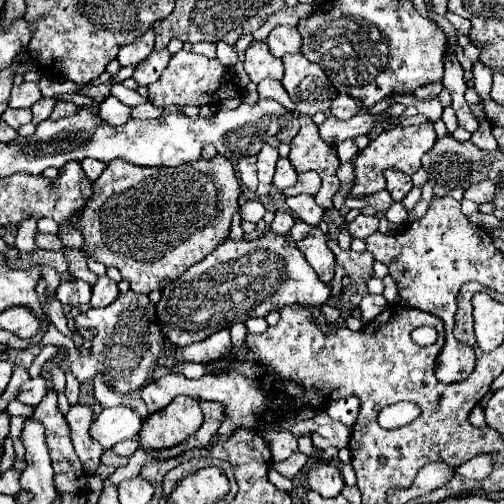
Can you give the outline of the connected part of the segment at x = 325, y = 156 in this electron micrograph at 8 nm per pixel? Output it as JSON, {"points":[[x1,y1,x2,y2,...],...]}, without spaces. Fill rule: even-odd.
{"points":[[298,116,300,120,300,132,290,144,290,162,296,168,296,172,308,172,314,170,320,174,322,186,314,195,316,204,324,210,332,208,332,196,338,190,338,178,336,170,340,166,336,148,330,144,324,144,318,134,318,126,312,122,310,116]]}

